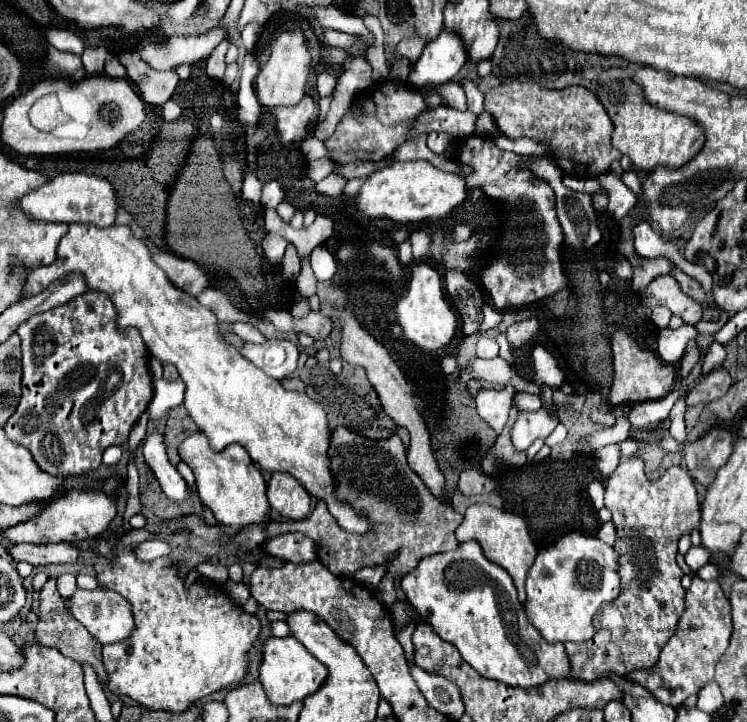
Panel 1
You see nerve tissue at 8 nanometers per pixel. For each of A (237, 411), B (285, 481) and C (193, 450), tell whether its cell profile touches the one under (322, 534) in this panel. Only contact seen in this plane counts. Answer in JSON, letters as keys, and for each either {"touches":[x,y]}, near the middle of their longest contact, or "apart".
{"A":{"touches":[339,500]},"B":{"touches":[300,520]},"C":{"touches":[252,523]}}

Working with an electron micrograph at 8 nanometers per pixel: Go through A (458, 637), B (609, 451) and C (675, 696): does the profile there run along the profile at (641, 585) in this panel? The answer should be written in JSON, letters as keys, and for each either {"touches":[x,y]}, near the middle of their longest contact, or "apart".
{"A":{"touches":[569,660]},"B":{"touches":[614,470]},"C":{"touches":[668,639]}}

